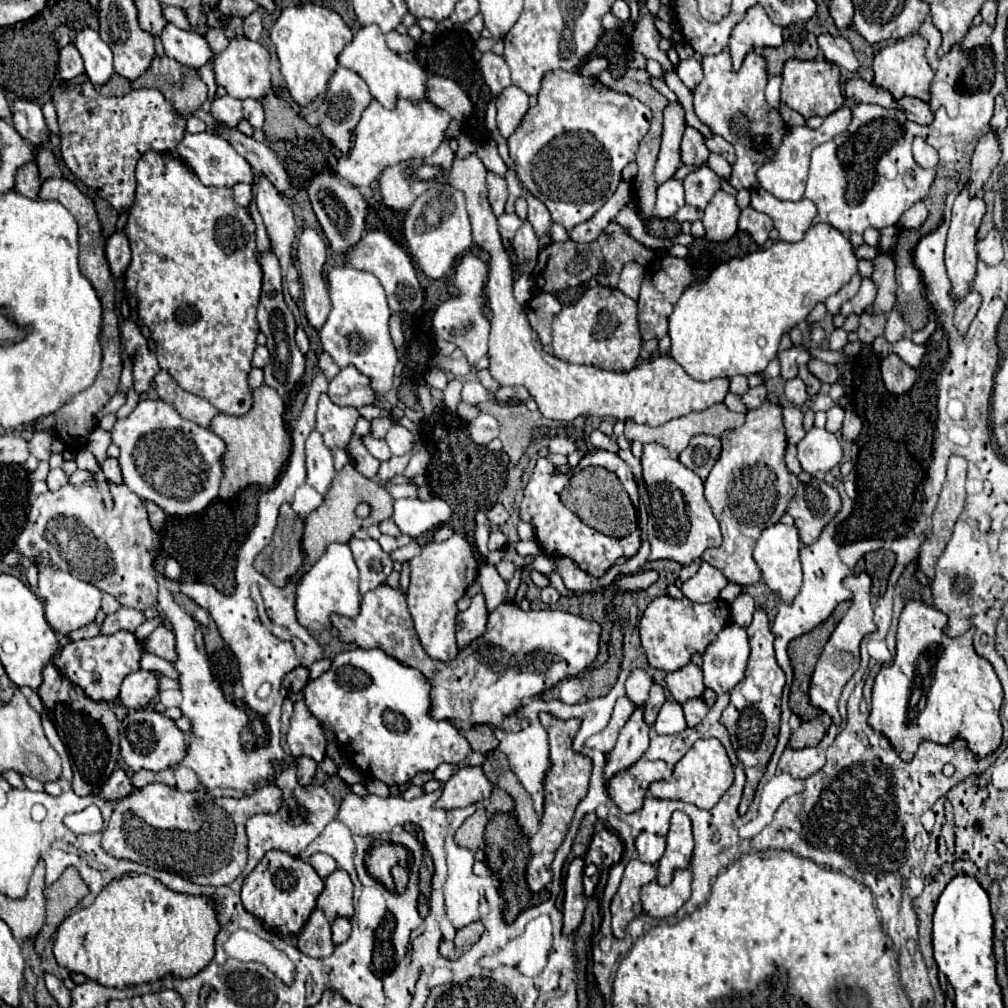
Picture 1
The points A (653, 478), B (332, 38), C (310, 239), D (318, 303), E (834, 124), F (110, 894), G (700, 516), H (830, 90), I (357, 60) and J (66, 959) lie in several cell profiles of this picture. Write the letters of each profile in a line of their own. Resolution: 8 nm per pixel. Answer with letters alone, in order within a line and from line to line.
A G
B
C D
E
F J
H
I

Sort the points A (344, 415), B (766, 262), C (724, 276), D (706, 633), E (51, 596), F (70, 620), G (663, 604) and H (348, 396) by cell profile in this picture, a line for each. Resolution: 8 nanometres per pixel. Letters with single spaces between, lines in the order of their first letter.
A
B C
D G
E F
H

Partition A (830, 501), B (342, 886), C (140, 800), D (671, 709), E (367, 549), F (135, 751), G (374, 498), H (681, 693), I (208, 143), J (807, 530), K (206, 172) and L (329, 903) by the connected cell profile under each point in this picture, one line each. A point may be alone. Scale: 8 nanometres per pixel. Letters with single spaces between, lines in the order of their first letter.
A J
B L
C
D
E
F
G
H
I K

